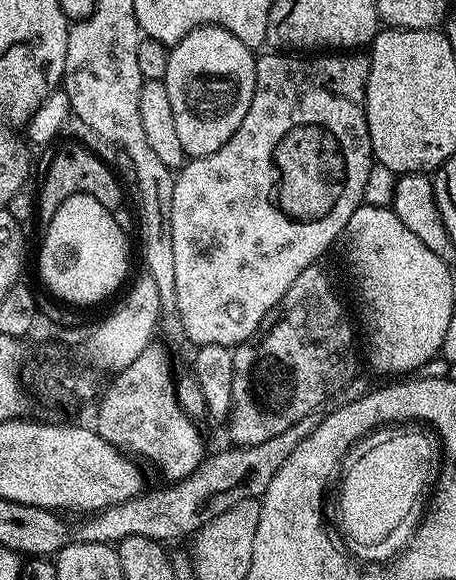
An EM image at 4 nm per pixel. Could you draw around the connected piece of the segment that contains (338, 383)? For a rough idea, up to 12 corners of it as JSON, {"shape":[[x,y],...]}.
{"shape":[[321,265],[233,352],[232,442],[254,447],[353,379]]}

